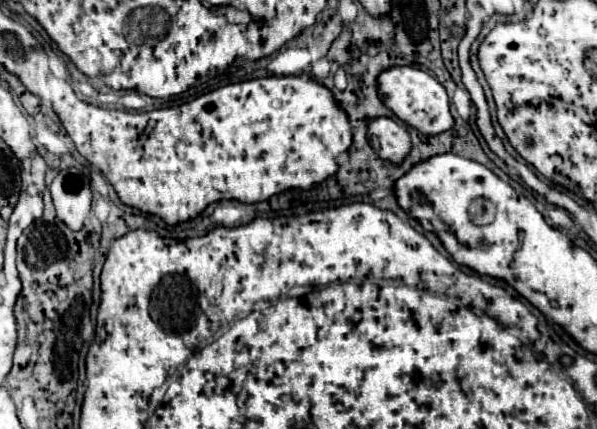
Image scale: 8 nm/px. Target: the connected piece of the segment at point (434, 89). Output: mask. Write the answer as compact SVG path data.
M391 67L379 75L379 97L381 101L407 125L415 127L425 135L439 135L455 125L449 111L449 97L445 87L429 73L413 67Z

